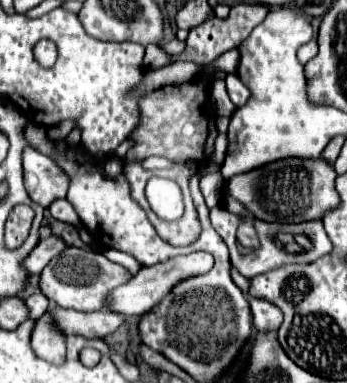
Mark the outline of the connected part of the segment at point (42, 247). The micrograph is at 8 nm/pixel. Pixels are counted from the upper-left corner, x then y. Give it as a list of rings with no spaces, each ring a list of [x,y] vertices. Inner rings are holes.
[[[55,235],[39,241],[37,247],[23,259],[25,273],[27,273],[29,277],[31,277],[31,275],[39,275],[39,273],[43,271],[43,267],[45,267],[53,257],[57,257],[65,247],[67,247],[67,245],[65,245],[59,237],[55,237]]]

